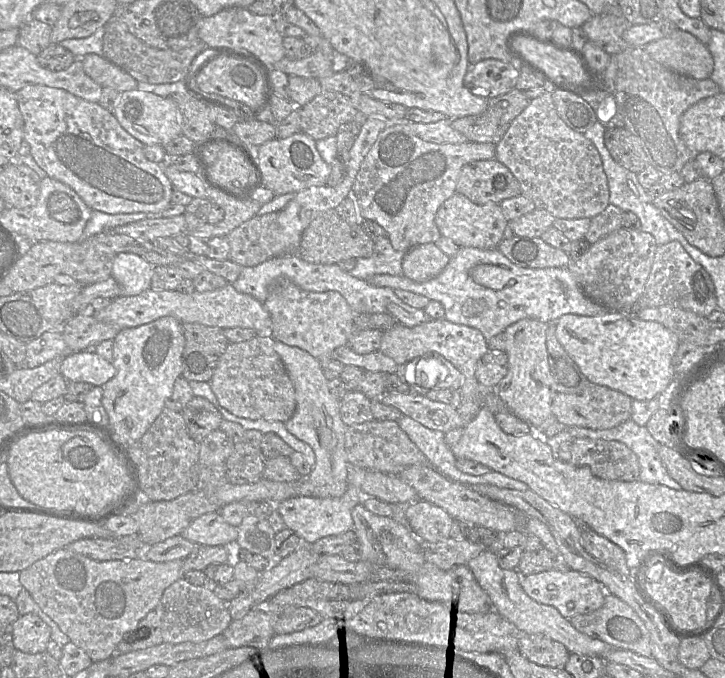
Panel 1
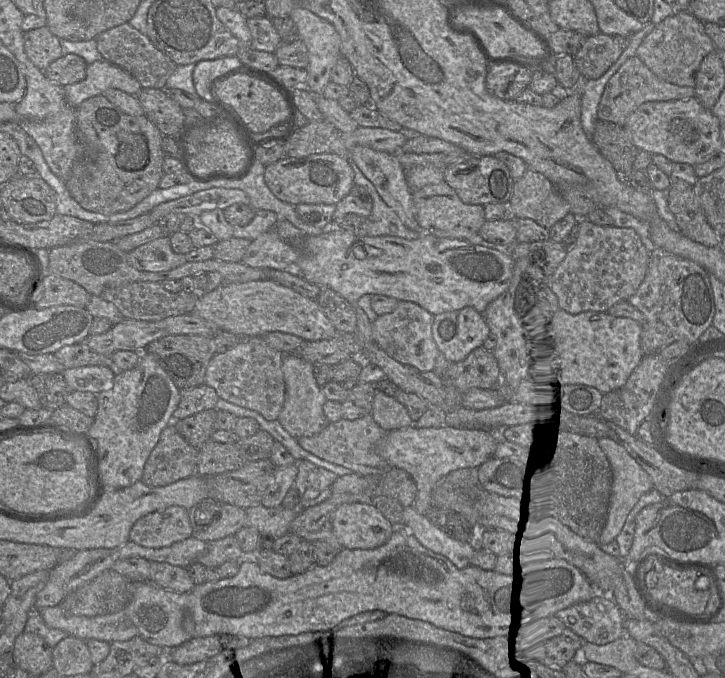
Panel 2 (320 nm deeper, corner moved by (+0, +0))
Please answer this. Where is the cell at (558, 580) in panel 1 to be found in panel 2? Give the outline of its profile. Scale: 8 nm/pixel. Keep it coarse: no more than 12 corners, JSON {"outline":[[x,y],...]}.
{"outline":[[609,594],[555,617],[583,642],[605,645],[625,634]]}

